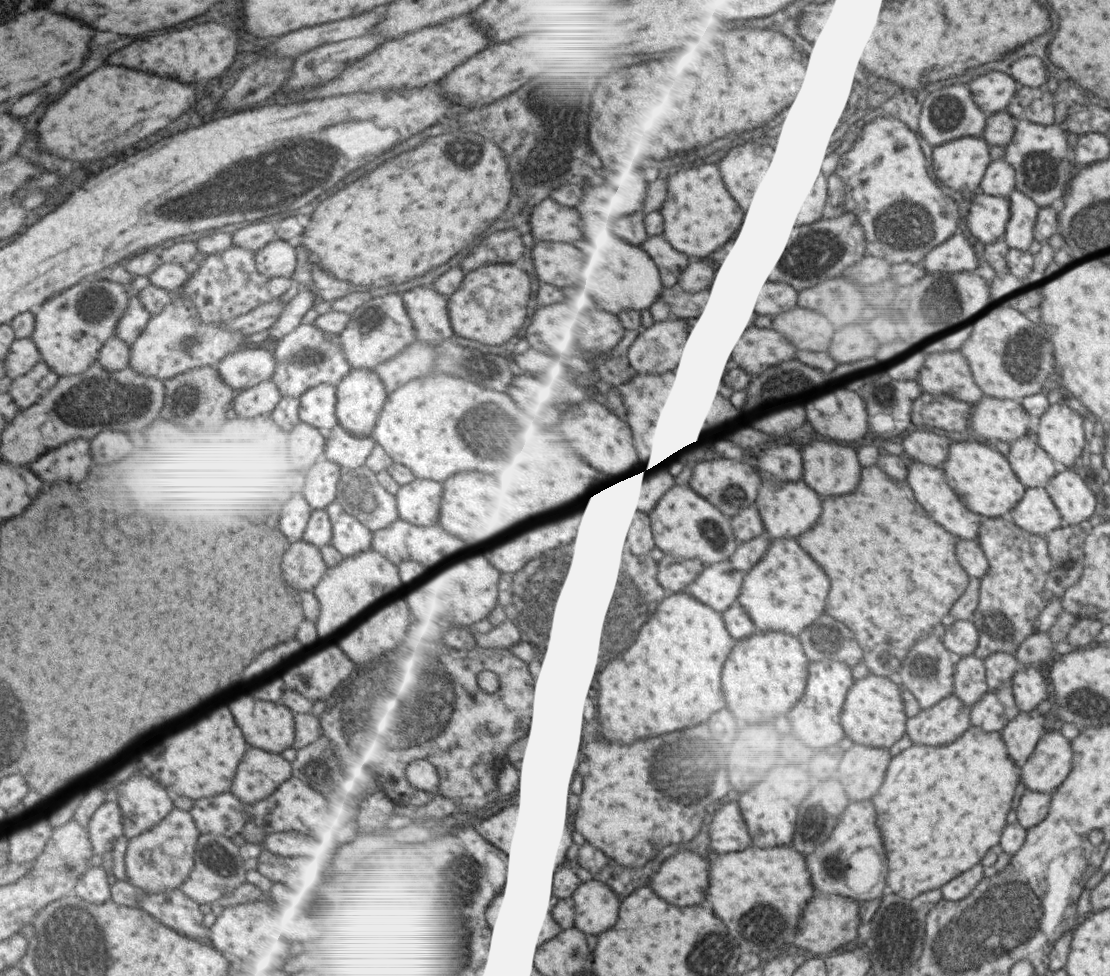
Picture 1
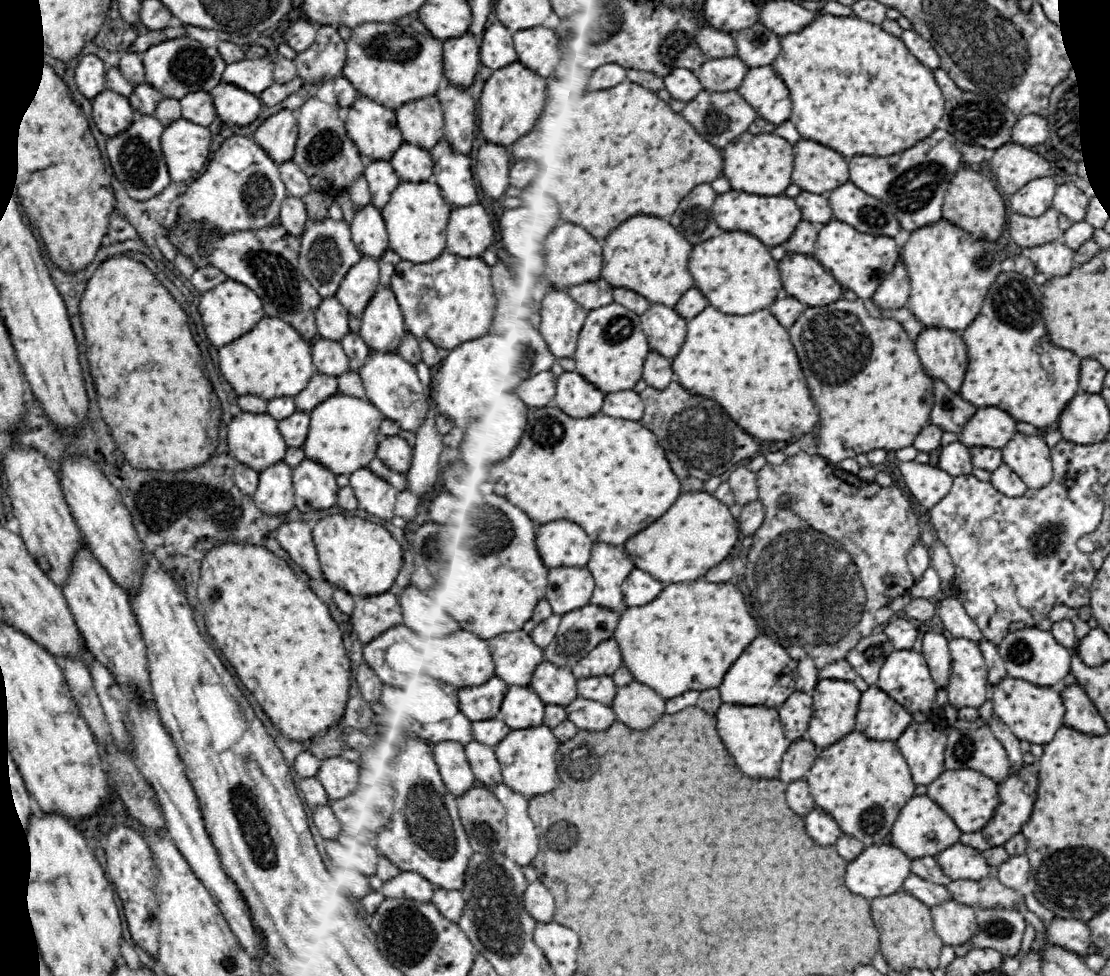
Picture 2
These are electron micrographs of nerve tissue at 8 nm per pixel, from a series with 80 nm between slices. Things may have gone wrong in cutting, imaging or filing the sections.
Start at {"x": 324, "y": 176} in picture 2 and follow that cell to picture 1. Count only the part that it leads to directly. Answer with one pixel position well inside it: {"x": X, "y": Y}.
{"x": 933, "y": 303}

